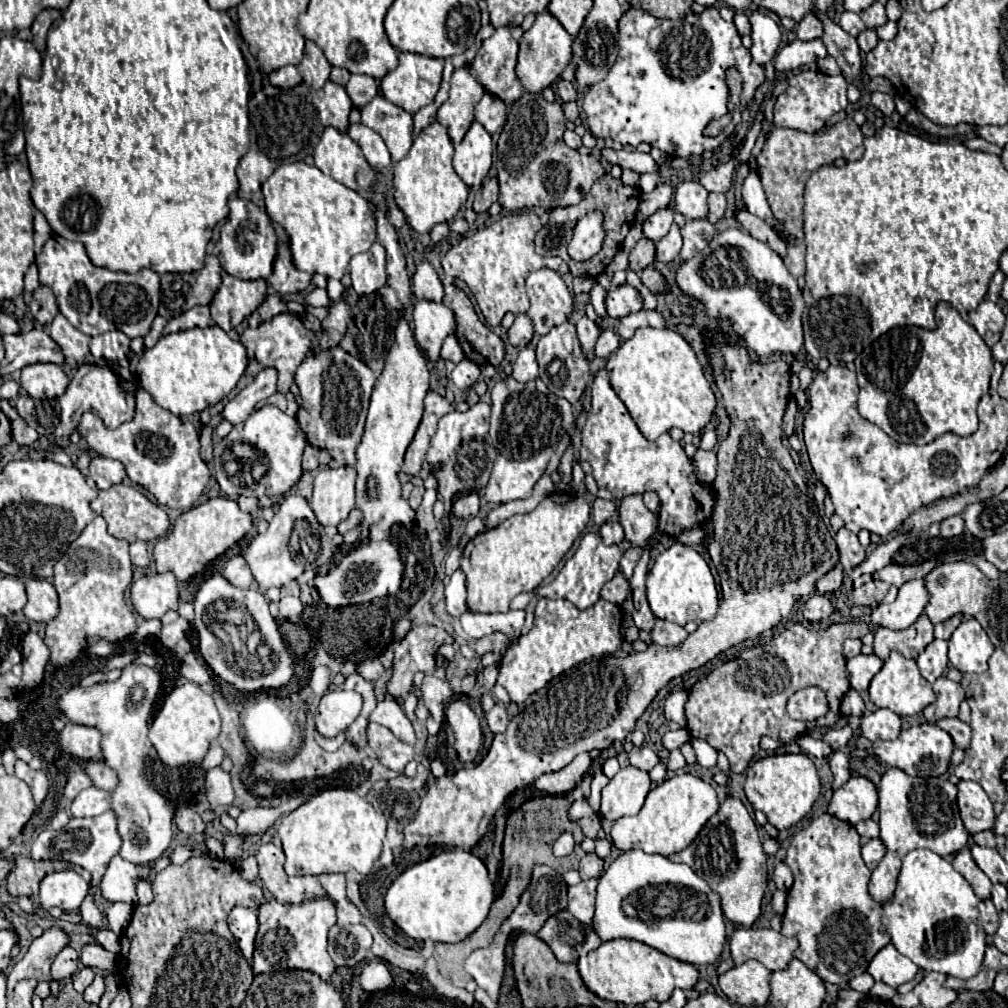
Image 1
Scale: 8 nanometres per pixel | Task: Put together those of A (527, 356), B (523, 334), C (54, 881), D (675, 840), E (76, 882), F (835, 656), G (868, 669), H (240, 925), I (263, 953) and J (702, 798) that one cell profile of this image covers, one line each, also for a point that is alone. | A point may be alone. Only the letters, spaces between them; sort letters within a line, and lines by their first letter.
A
B
C E
D J
F
G
H
I

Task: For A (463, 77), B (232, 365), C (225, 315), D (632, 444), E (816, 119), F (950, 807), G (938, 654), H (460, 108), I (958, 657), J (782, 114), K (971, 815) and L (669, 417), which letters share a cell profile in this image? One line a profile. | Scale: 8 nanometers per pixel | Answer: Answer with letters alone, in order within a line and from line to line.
A H
B
C
D
E J
F
G
I
K
L

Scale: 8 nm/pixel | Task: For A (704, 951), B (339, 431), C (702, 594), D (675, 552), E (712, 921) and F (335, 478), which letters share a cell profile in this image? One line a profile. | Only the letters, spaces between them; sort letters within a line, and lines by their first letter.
A E
B
C D
F

